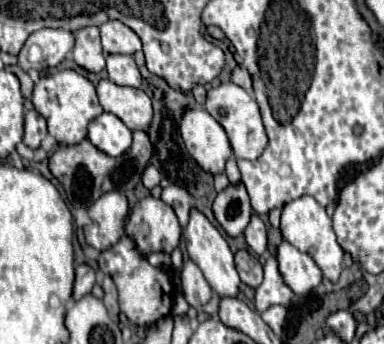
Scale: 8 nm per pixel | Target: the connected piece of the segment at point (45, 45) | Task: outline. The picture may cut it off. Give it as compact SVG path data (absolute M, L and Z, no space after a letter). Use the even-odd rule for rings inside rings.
M43 28L43 30L37 30L37 32L33 32L29 38L27 38L27 42L25 42L25 46L23 46L23 50L19 52L19 68L23 68L23 70L31 70L31 68L35 68L35 70L39 70L39 72L43 72L43 70L47 70L47 68L55 68L57 64L61 64L63 60L65 60L65 56L67 56L67 52L71 52L73 50L73 44L75 44L75 38L73 38L73 34L71 32L67 32L67 30L61 30L61 28ZM33 46L37 46L39 50L41 50L41 62L31 62L29 60L29 50L33 48Z

